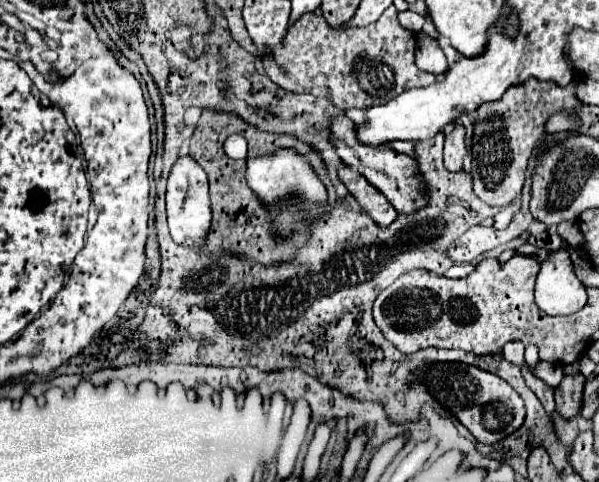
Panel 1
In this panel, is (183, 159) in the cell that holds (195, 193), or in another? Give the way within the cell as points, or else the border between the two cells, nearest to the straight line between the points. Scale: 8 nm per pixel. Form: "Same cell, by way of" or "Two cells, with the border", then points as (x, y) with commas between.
Same cell, by way of (192, 182)

